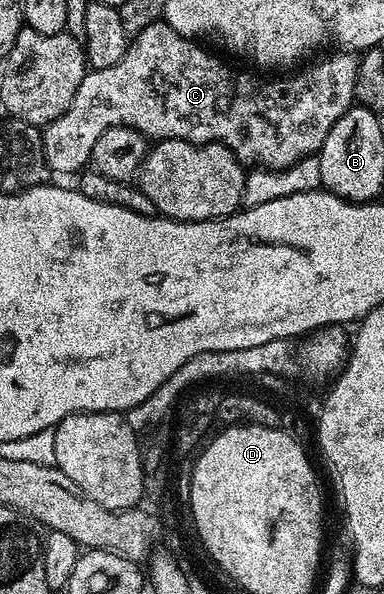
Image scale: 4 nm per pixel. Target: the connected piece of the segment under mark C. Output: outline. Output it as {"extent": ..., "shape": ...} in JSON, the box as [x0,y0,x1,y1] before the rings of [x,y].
{"extent":[41,19,358,176],"shape":[[[160,19],[130,39],[129,48],[118,64],[86,71],[79,90],[75,90],[75,98],[71,98],[71,106],[59,118],[44,125],[41,141],[50,173],[62,172],[65,176],[80,173],[92,161],[96,140],[111,126],[134,128],[153,142],[186,140],[192,144],[226,144],[246,166],[286,168],[320,153],[327,134],[331,134],[331,126],[343,118],[347,109],[354,107],[358,57],[352,51],[341,50],[336,53],[338,56],[329,56],[318,64],[310,63],[305,66],[310,68],[302,67],[296,74],[286,75],[289,76],[286,80],[260,80],[236,72],[205,48],[208,47],[204,43],[189,40]]]}

